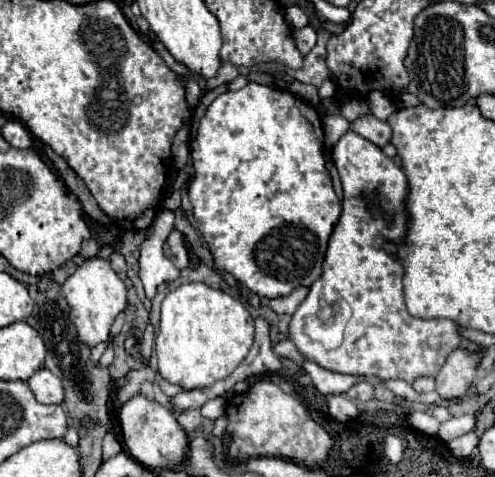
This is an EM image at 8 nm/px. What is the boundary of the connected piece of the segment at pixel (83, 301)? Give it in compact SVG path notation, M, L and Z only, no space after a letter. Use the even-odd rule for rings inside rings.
M87 259L65 283L63 283L63 295L71 307L71 321L77 327L79 339L85 341L89 347L103 343L109 339L111 325L115 317L125 309L127 305L127 289L125 283L117 277L113 267L109 267L109 261L105 259Z

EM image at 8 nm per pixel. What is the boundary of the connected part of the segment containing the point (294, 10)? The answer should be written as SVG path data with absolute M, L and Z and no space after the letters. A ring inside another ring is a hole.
M289 7L289 9L285 9L285 19L287 19L287 23L289 23L293 29L301 29L301 27L305 27L305 25L309 23L307 15L305 15L299 7Z

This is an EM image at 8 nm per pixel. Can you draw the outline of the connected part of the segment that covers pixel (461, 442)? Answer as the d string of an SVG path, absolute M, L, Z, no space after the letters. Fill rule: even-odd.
M469 433L469 435L463 435L463 437L457 437L449 443L451 447L451 453L459 459L469 459L471 457L471 451L473 447L479 442L478 437L475 437L475 433Z

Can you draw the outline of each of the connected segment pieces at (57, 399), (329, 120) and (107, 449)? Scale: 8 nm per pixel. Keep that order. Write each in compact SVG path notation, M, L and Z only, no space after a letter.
M39 369L27 383L39 403L63 403L61 379L49 369Z
M327 115L323 119L323 131L325 131L325 143L333 147L349 131L349 121L343 115Z
M107 433L107 437L103 439L103 459L109 459L113 455L117 455L121 451L121 445L117 441L117 437L113 433Z

